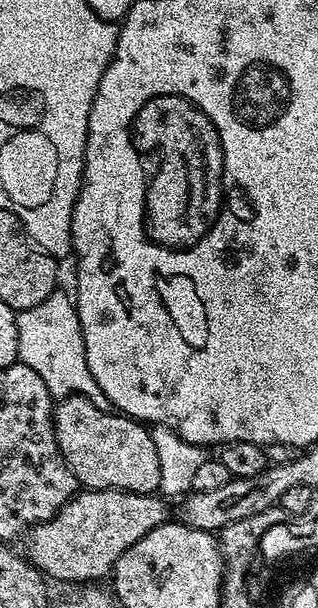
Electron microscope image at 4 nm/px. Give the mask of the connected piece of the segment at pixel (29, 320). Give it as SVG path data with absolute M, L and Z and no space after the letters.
M58 288L52 296L48 296L48 300L36 304L36 308L18 311L16 328L20 332L18 361L40 375L40 380L48 384L51 398L61 400L71 395L81 395L96 404L96 408L111 409L108 396L100 392L100 384L96 384L96 380L92 380L92 372L88 372L78 308L71 295L69 298L62 288Z

